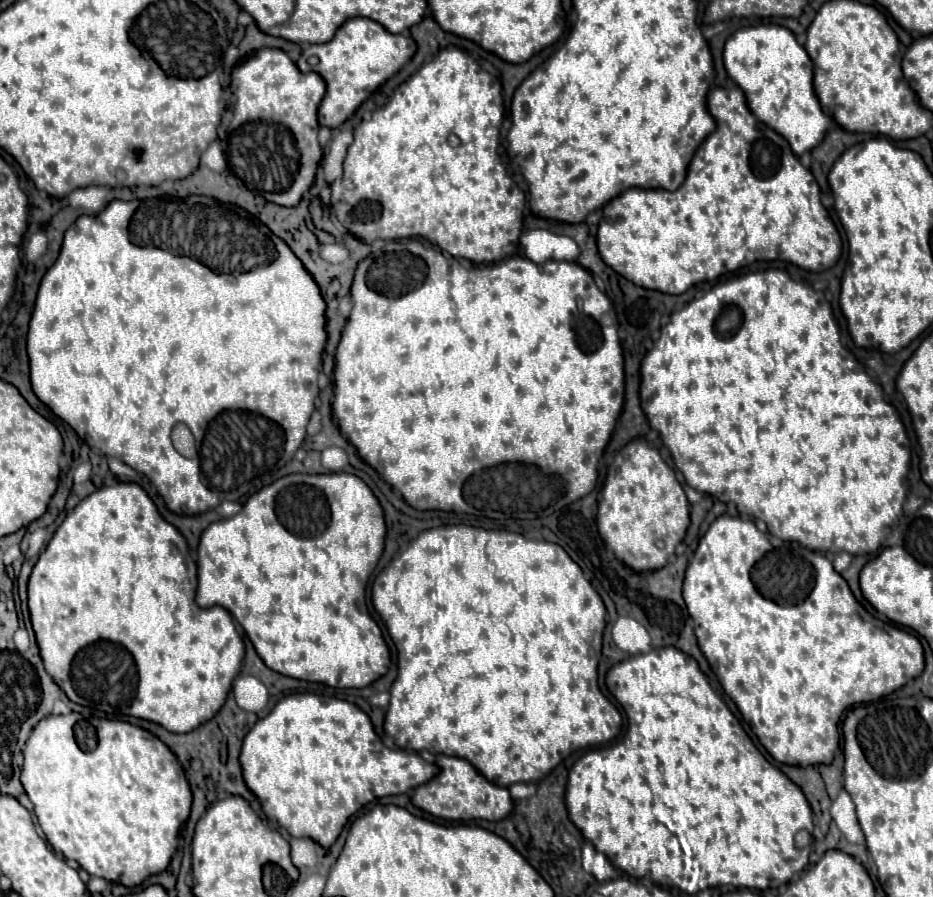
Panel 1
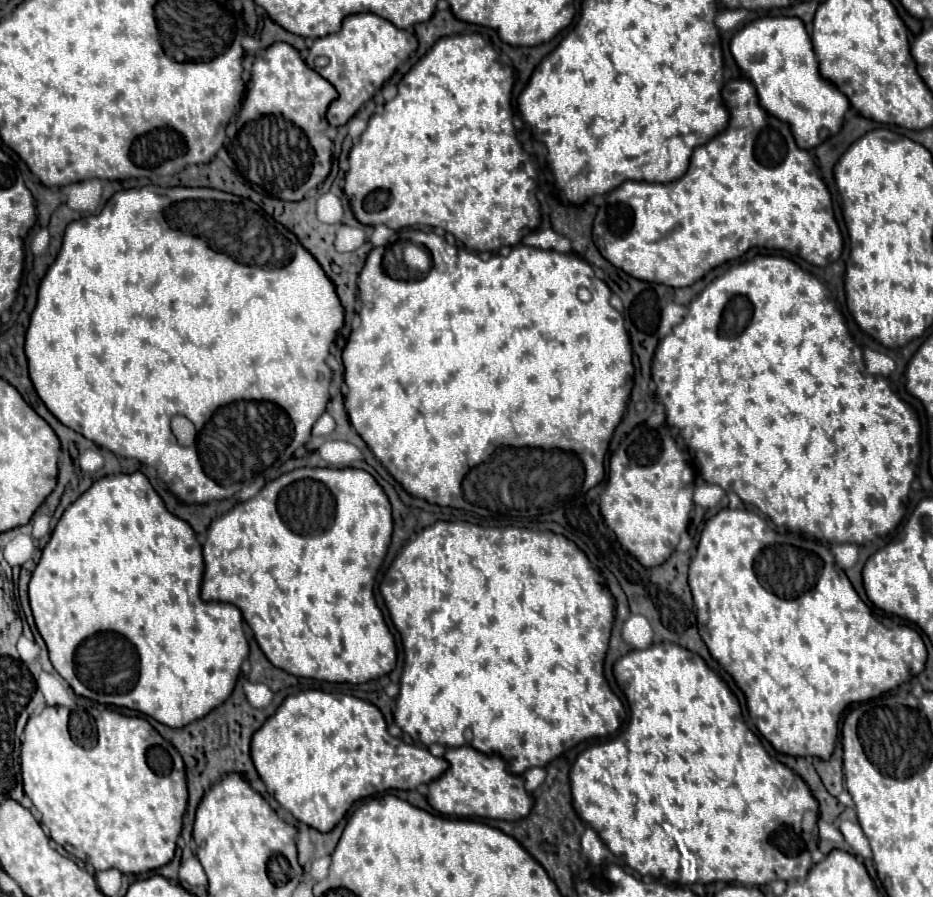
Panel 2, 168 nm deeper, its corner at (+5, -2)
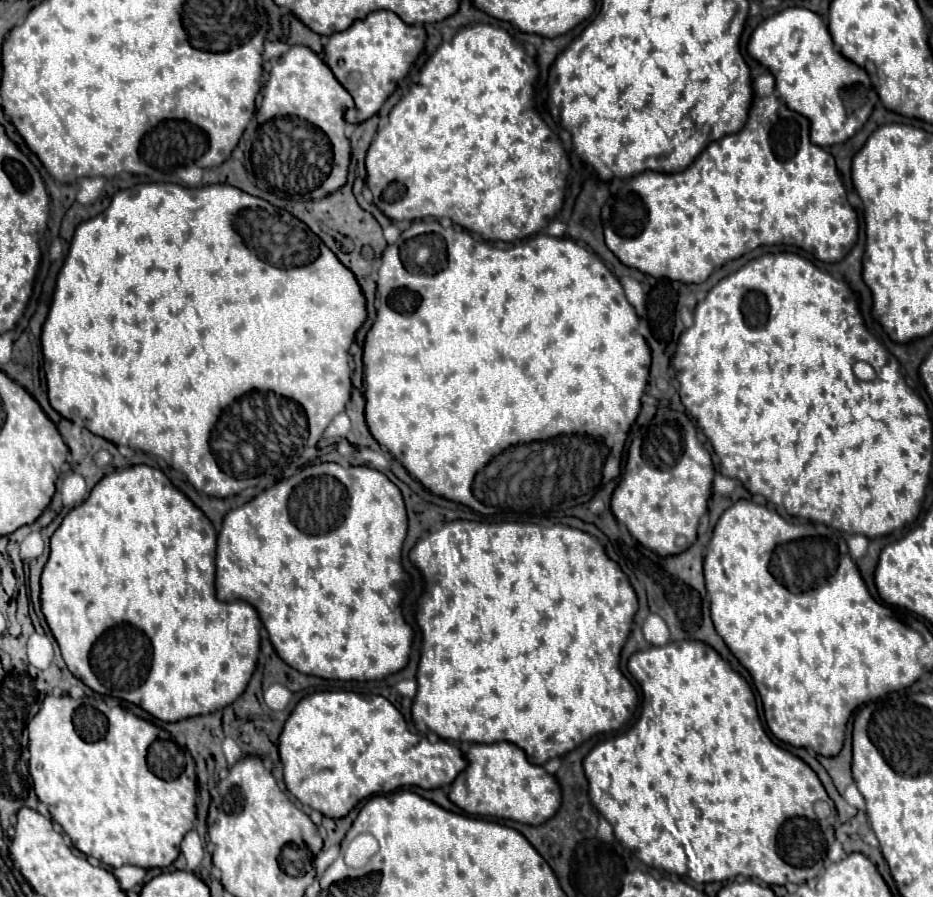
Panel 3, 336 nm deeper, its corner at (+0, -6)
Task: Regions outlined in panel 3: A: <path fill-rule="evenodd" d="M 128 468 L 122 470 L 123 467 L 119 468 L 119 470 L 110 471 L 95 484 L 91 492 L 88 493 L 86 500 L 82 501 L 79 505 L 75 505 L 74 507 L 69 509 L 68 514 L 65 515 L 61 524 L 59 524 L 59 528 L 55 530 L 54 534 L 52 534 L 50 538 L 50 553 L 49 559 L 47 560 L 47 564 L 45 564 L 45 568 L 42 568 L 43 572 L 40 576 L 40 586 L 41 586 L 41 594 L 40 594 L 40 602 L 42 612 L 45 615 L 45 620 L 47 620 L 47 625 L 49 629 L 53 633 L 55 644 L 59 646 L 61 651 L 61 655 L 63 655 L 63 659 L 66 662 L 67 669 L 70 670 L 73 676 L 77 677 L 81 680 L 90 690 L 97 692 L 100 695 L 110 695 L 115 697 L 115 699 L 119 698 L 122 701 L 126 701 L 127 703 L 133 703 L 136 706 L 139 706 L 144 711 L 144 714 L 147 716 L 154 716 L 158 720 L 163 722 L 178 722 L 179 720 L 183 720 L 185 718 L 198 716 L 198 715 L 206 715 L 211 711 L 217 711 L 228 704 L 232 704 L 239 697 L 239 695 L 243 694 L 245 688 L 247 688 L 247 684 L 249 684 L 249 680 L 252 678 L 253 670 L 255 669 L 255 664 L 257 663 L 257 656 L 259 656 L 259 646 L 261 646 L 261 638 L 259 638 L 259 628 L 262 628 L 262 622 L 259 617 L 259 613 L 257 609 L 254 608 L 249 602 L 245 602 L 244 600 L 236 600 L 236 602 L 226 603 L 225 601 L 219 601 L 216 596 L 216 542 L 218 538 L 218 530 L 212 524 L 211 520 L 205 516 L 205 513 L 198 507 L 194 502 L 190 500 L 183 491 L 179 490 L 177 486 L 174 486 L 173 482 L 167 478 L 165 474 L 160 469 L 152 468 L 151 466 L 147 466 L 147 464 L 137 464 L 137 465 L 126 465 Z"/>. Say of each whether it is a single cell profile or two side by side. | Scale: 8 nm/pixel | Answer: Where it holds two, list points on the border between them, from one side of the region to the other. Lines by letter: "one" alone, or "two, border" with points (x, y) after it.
A: one

